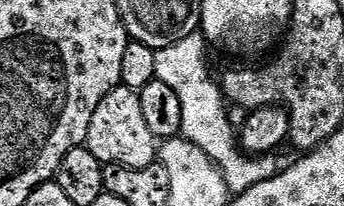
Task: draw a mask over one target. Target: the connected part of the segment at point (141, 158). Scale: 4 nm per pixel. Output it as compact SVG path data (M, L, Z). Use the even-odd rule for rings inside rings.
M120 84L106 95L99 107L95 107L85 145L102 165L126 165L142 169L158 160L159 141L151 135L147 123L143 120L143 107L139 107L140 98L138 90L128 89Z

